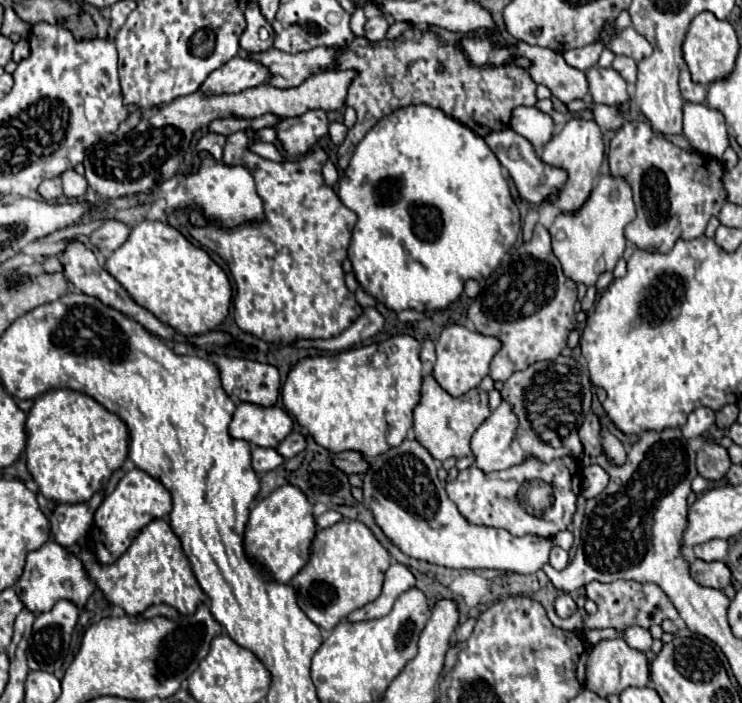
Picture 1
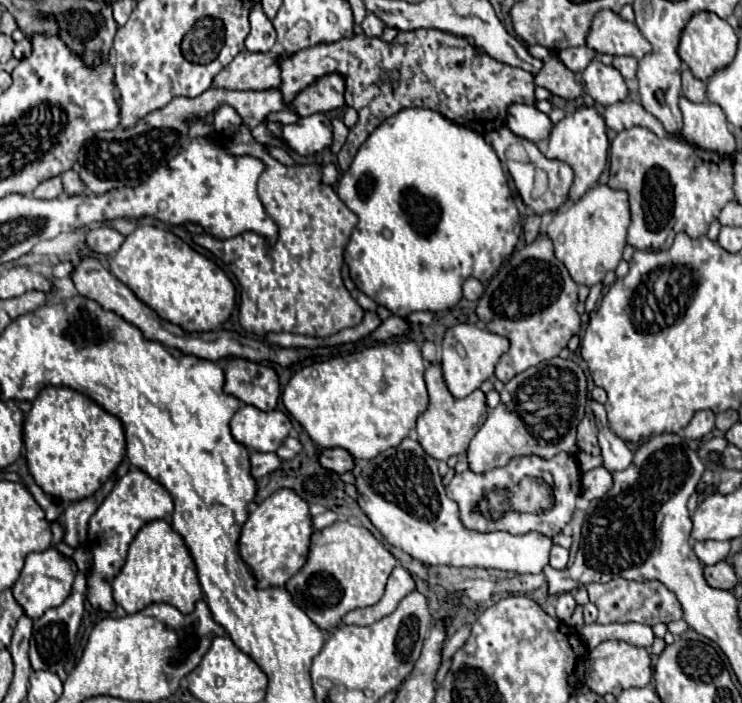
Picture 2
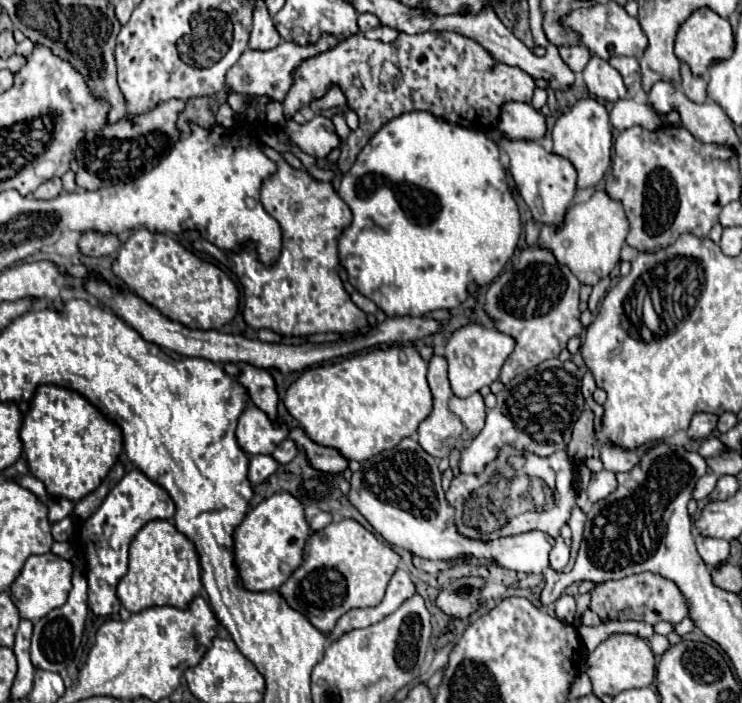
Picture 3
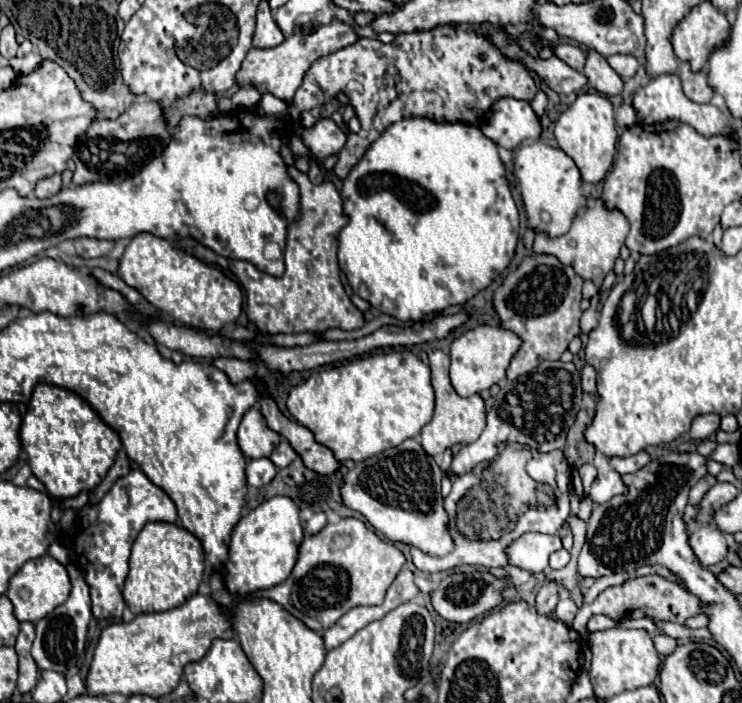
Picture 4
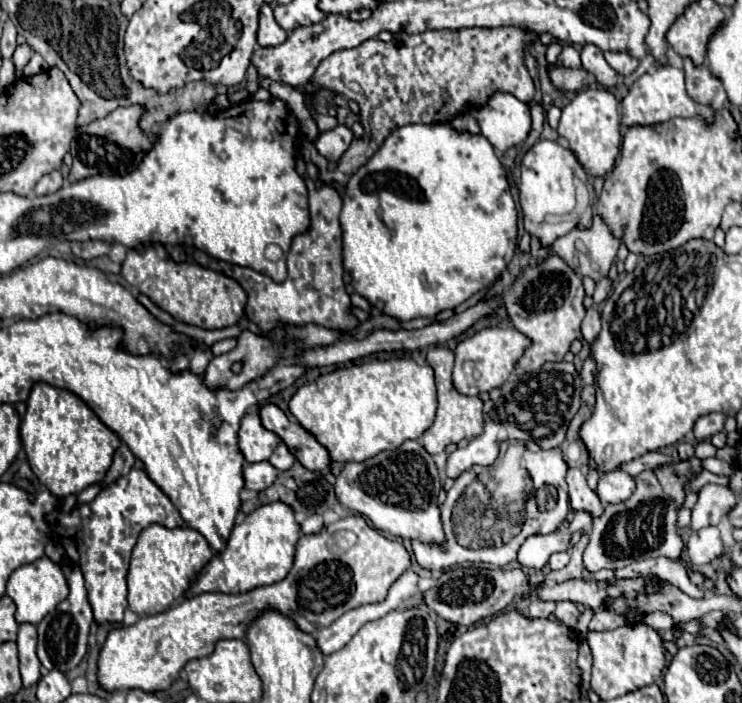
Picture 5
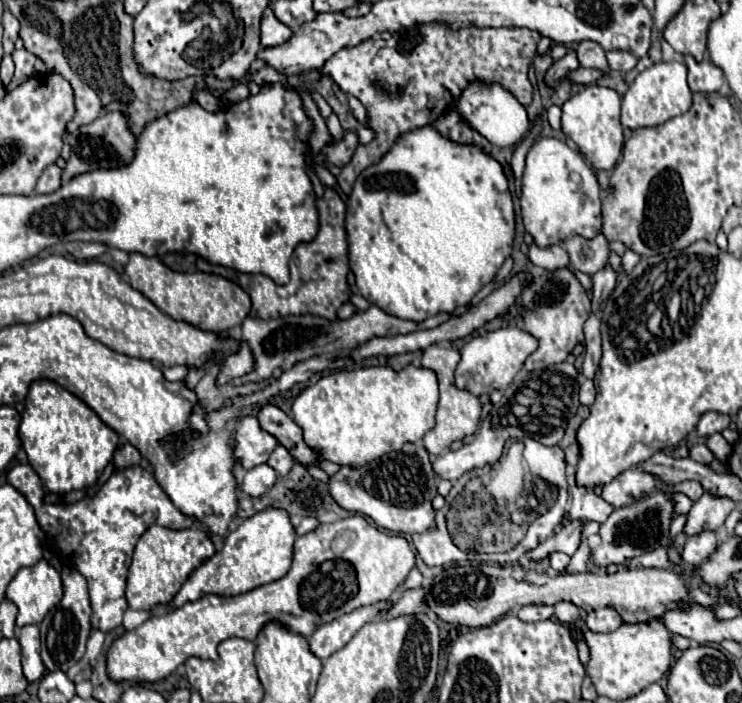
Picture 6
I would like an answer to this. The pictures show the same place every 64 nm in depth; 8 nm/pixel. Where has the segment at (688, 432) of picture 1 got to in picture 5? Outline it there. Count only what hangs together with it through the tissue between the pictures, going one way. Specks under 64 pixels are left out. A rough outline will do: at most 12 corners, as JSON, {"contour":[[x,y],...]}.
{"contour":[[700,416],[694,424],[696,440],[708,440],[724,430],[726,416]]}

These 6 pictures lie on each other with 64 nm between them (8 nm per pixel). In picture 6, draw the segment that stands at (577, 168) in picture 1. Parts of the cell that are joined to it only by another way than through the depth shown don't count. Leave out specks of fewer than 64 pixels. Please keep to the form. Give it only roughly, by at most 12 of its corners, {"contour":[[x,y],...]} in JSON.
{"contour":[[584,86],[562,106],[562,130],[596,170],[622,152],[620,94]]}

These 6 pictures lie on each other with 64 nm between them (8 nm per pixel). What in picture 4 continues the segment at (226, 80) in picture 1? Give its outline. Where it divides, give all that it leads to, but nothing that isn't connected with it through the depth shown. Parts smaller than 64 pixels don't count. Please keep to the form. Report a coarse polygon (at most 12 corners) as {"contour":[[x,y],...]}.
{"contour":[[334,18],[252,48],[238,84],[288,102],[318,58],[352,46],[358,26]]}

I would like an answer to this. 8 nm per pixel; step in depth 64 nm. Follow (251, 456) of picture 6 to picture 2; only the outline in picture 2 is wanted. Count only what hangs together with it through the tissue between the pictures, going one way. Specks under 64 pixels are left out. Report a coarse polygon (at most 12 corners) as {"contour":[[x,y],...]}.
{"contour":[[244,404],[232,436],[256,452],[276,452],[292,430],[280,412]]}

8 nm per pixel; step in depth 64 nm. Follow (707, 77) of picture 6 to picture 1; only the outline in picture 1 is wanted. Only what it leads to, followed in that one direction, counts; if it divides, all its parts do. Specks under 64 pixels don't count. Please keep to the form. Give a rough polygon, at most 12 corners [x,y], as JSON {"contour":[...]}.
{"contour":[[688,68],[680,72],[680,90],[688,102],[706,102],[706,86],[692,82]]}

